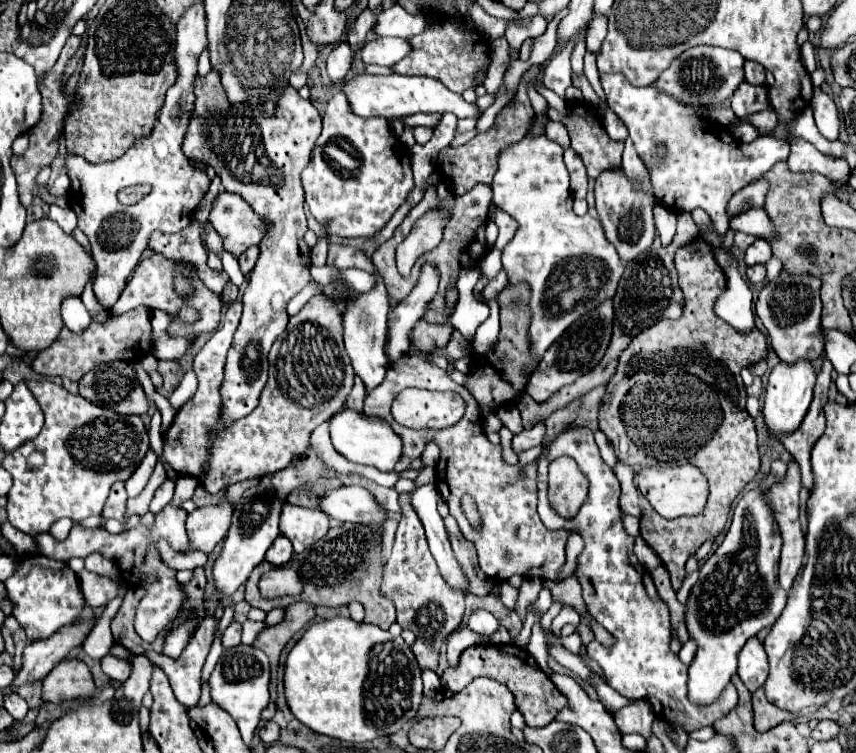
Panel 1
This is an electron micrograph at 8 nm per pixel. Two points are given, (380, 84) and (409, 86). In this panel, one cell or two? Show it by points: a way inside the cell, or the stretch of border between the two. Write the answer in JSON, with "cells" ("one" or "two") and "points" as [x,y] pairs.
{"cells":"one","points":[[393,93]]}

